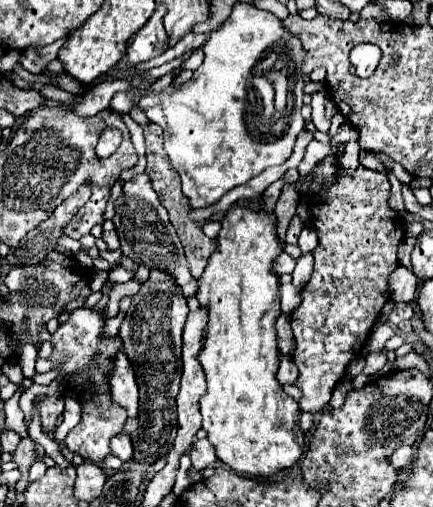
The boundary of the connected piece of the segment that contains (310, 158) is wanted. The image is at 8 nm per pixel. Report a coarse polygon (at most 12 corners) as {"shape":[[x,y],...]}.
{"shape":[[316,139],[308,145],[302,163],[298,165],[304,177],[310,167],[326,155],[334,155],[328,145]]}

